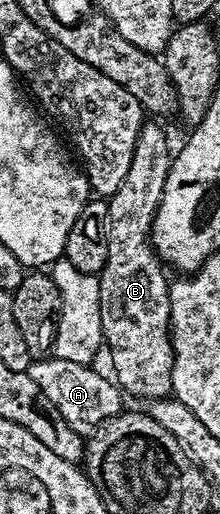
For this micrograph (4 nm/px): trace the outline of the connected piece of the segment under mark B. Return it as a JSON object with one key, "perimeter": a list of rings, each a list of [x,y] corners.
{"perimeter":[[[151,122],[144,123],[143,128],[139,131],[137,142],[133,146],[133,162],[129,162],[129,174],[125,174],[125,182],[121,182],[121,186],[117,186],[115,193],[107,200],[107,241],[109,242],[109,258],[105,258],[105,266],[102,272],[98,273],[100,282],[100,312],[101,312],[101,326],[103,327],[103,341],[106,351],[111,351],[111,368],[115,371],[113,373],[113,380],[115,384],[128,397],[140,396],[143,402],[150,402],[152,400],[161,400],[172,395],[171,390],[171,371],[173,370],[173,362],[175,361],[175,351],[171,345],[171,289],[169,287],[169,276],[166,276],[165,265],[160,260],[158,254],[155,252],[155,245],[151,243],[151,227],[155,221],[155,215],[159,209],[159,203],[163,200],[163,191],[165,190],[165,182],[167,175],[171,169],[171,161],[173,159],[173,147],[167,141],[167,136],[163,133],[163,128],[159,124],[151,124]]]}

